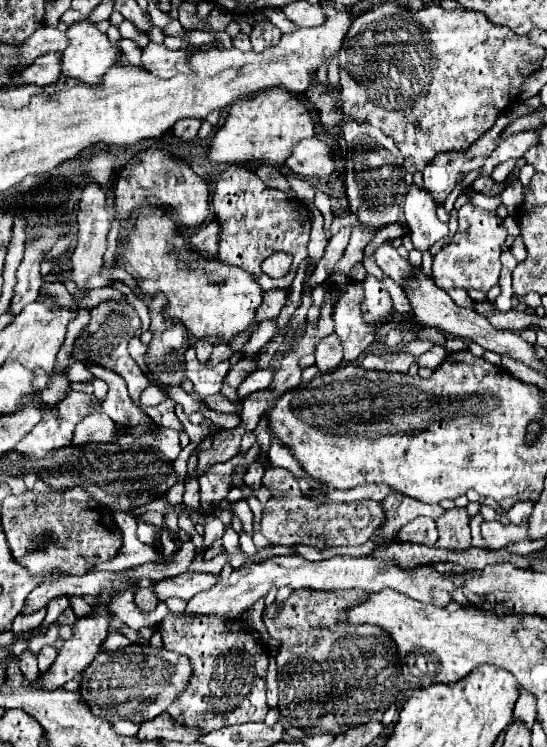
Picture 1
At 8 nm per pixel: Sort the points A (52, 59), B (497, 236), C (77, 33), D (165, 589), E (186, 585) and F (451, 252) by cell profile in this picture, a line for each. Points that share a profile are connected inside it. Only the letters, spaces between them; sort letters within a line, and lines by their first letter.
A
B F
C
D E

